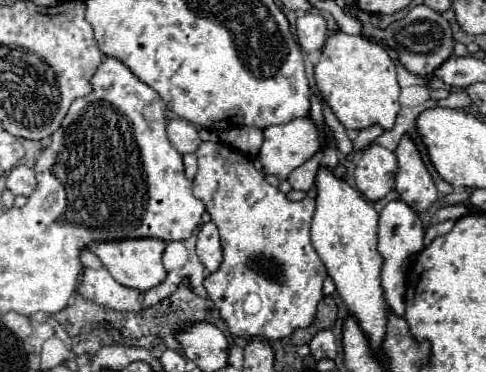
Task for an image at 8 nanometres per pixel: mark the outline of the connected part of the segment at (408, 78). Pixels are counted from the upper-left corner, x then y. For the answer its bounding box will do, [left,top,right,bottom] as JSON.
[389,51,429,87]

